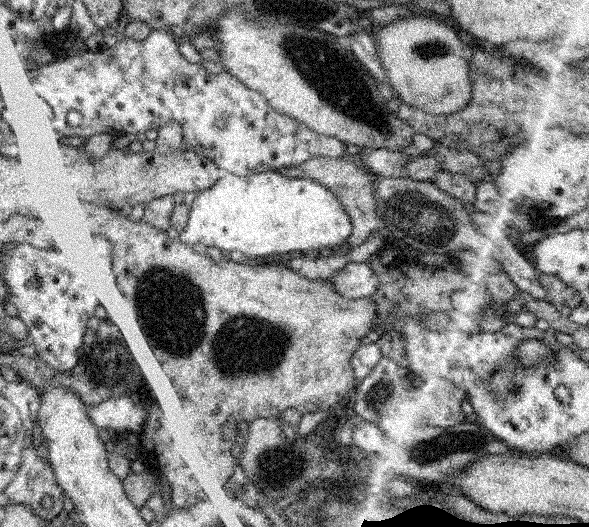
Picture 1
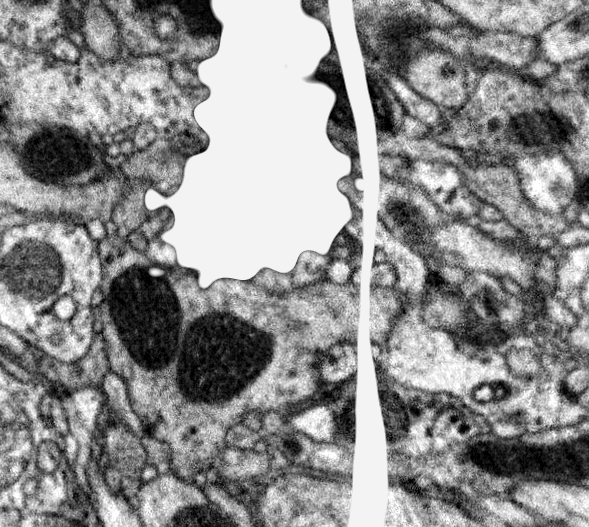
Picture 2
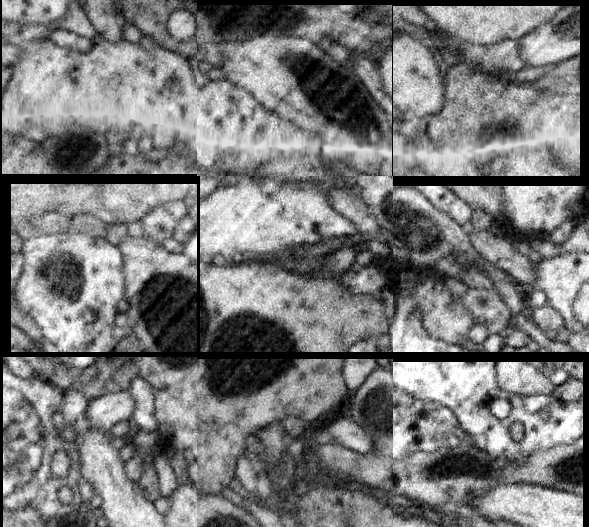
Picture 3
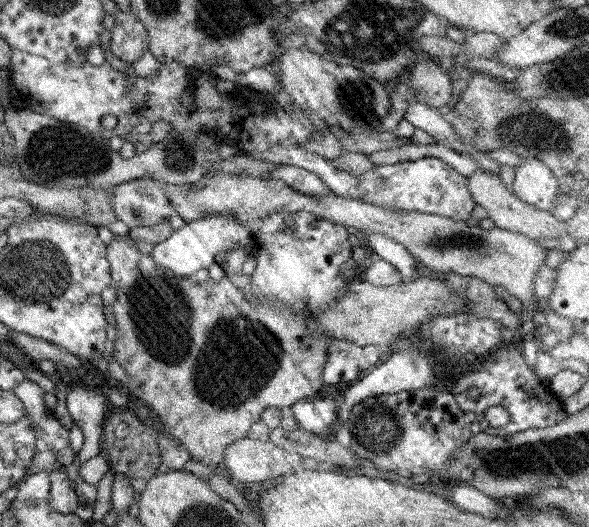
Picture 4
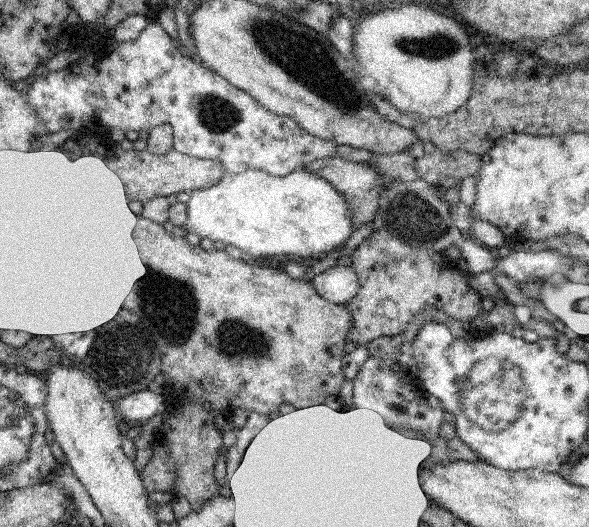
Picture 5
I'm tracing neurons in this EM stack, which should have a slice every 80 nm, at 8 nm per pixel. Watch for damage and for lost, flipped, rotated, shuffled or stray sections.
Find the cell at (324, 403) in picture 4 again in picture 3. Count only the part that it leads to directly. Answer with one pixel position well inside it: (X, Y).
(352, 437)

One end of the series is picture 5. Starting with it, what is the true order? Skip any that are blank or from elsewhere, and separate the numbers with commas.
5, 1, 3, 2, 4

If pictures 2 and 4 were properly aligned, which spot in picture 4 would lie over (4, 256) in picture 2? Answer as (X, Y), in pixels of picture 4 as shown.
(10, 256)

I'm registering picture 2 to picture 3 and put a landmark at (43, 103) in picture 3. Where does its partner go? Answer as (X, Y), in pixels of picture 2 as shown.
(31, 102)

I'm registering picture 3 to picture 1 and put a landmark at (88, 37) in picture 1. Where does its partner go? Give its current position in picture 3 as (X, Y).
(78, 34)

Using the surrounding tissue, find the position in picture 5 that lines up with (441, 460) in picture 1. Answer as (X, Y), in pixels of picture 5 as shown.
(429, 470)

